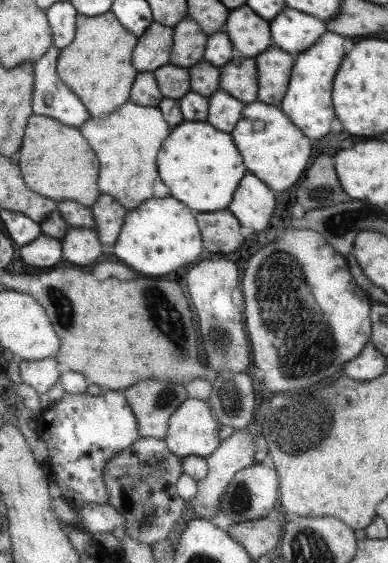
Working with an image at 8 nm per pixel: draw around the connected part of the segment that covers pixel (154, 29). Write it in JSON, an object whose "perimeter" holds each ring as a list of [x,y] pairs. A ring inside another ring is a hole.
{"perimeter":[[[153,22],[134,45],[133,66],[137,72],[155,72],[170,61],[174,30]]]}

